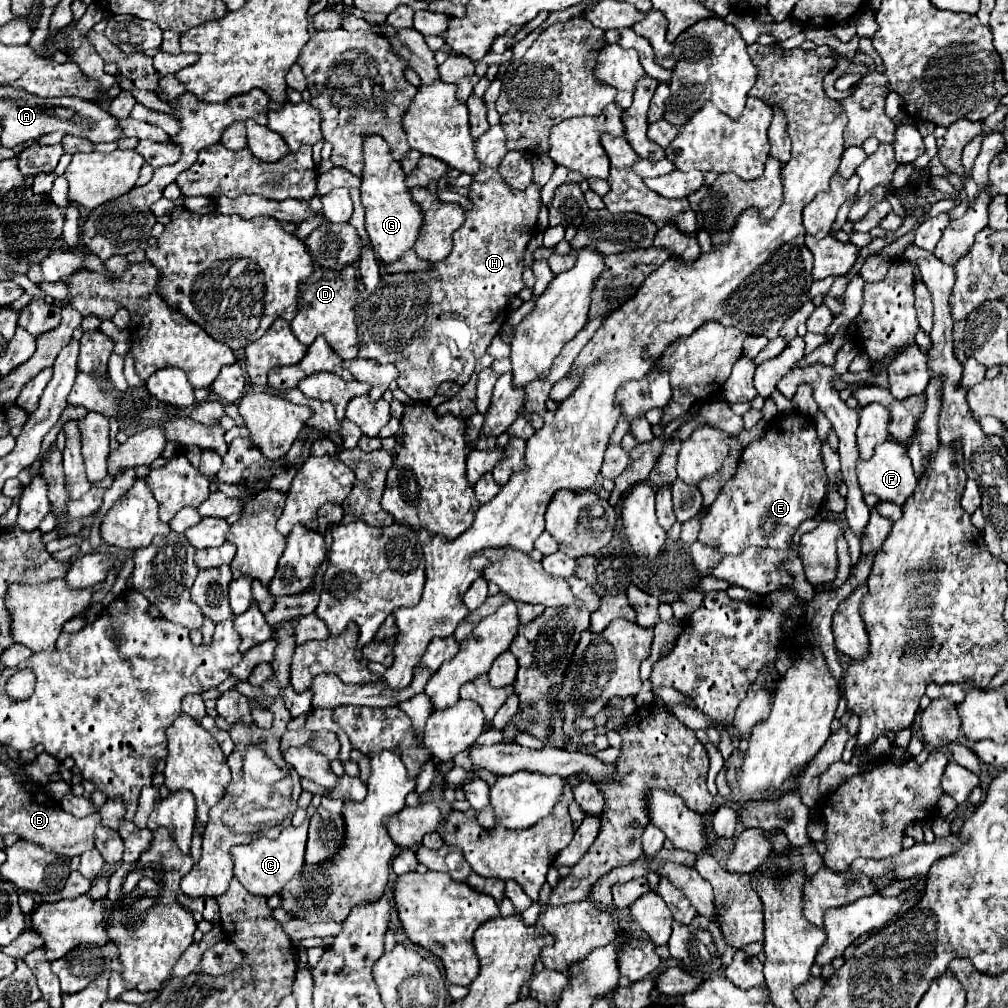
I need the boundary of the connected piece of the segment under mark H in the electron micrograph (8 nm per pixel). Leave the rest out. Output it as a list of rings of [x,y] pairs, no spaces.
[[[491,126],[481,140],[475,142],[475,158],[479,160],[481,168],[473,176],[469,186],[467,198],[473,202],[471,210],[465,210],[465,222],[453,234],[453,248],[449,256],[441,262],[429,264],[423,272],[393,272],[385,274],[373,292],[367,292],[363,282],[357,280],[357,336],[359,336],[359,358],[377,360],[379,364],[393,364],[399,370],[397,384],[399,388],[413,400],[427,402],[435,396],[435,390],[451,380],[463,386],[473,370],[477,360],[487,352],[493,336],[501,330],[507,318],[507,304],[513,294],[519,294],[523,284],[523,252],[527,242],[531,240],[537,224],[539,212],[539,188],[532,182],[525,192],[511,190],[499,176],[497,168],[503,156],[507,154],[505,148],[505,132],[501,126]]]

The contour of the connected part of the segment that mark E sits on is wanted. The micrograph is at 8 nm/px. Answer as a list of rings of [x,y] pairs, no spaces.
[[[797,410],[785,416],[779,414],[769,422],[765,436],[757,442],[751,442],[743,450],[737,472],[733,474],[731,480],[725,482],[717,500],[701,518],[699,542],[711,546],[723,556],[741,554],[749,546],[785,550],[789,548],[789,540],[795,534],[795,530],[801,526],[801,522],[817,516],[821,502],[825,498],[825,490],[827,490],[827,474],[821,458],[821,440],[817,438],[815,432],[815,418],[801,414]]]

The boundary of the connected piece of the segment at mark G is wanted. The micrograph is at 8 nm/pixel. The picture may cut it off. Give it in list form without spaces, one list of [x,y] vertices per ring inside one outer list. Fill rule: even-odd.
[[[367,136],[363,142],[363,174],[361,174],[361,204],[365,208],[365,228],[369,240],[385,264],[395,262],[405,250],[411,250],[421,228],[421,208],[411,200],[405,188],[405,174],[393,160],[387,142],[381,136]]]

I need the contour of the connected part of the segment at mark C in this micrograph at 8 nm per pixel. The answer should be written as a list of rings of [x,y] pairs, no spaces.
[[[303,822],[299,828],[289,826],[285,828],[279,838],[269,840],[265,836],[245,844],[245,846],[233,846],[231,856],[233,856],[233,874],[235,878],[253,894],[257,896],[273,896],[279,894],[281,888],[303,868],[305,862],[305,842],[307,842],[307,828],[309,824]]]

